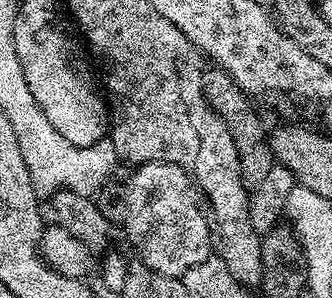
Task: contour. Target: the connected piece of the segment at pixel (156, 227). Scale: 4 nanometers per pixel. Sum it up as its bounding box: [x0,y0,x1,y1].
[122,164,213,277]

